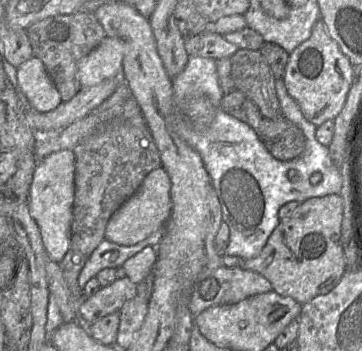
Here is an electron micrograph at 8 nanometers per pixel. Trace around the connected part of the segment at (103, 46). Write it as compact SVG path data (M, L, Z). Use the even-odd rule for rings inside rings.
M106 36L78 64L77 80L81 89L95 86L107 79L122 77L123 56L123 43L117 38Z

